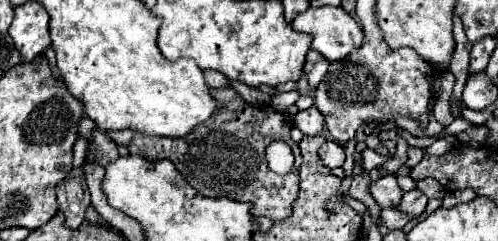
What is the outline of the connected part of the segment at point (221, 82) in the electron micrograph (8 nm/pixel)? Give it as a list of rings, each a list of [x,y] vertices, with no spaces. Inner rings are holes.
[[[204,70],[204,78],[206,78],[206,84],[208,84],[210,88],[224,88],[224,86],[228,86],[228,78],[222,76],[220,72]]]

